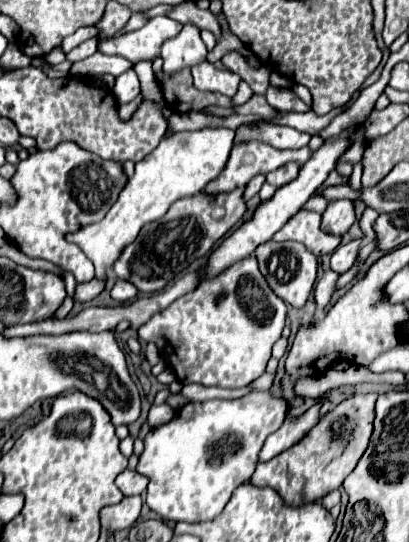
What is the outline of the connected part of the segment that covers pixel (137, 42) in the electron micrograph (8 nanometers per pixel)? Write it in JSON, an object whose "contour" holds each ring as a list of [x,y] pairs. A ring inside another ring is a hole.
{"contour":[[[157,16],[135,32],[99,42],[99,50],[105,54],[119,54],[123,58],[129,58],[131,64],[137,64],[141,60],[153,62],[161,56],[161,44],[169,38],[175,38],[181,28],[183,24],[167,16]]]}

